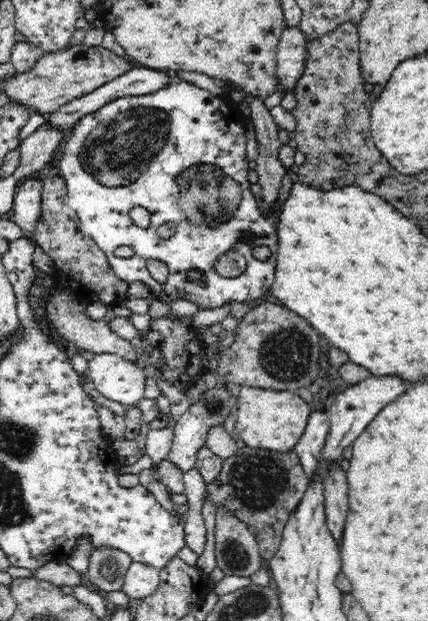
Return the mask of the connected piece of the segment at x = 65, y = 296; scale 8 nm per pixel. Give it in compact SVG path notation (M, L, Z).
M59 288L54 294L55 296L50 299L47 304L47 313L59 332L61 332L65 338L74 342L76 348L84 349L86 352L91 350L95 353L110 353L117 354L130 362L136 362L139 356L139 350L132 345L132 342L128 339L120 338L120 336L114 334L109 327L109 320L114 317L128 317L132 314L131 310L125 305L123 301L108 306L107 313L101 320L93 320L86 316L84 310L86 310L86 304L78 302L72 297L72 292L68 292L66 289Z

